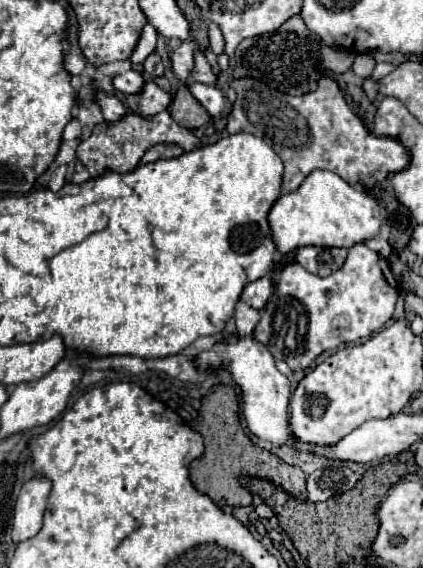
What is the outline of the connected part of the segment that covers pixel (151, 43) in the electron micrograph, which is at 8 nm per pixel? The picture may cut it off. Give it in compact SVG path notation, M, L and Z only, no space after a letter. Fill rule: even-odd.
M147 23L141 37L139 37L139 43L131 55L131 63L135 63L135 65L145 63L145 59L155 51L155 45L157 45L157 31L153 25Z

